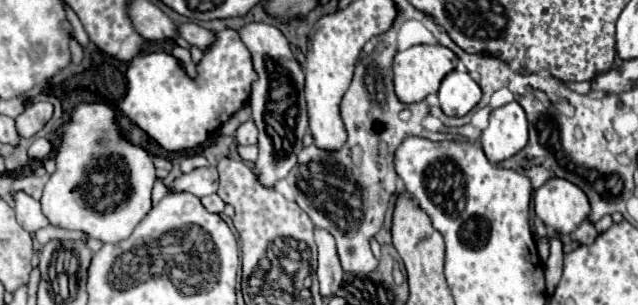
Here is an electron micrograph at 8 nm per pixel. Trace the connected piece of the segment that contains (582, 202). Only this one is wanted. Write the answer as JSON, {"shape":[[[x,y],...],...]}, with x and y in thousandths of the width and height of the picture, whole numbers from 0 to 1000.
{"shape":[[[861,587],[835,633],[839,705],[873,764],[895,764],[920,718],[926,672],[911,613],[889,587]]]}

